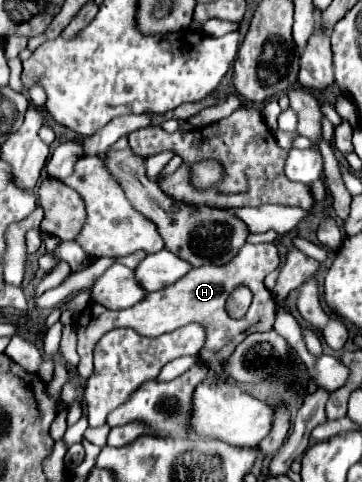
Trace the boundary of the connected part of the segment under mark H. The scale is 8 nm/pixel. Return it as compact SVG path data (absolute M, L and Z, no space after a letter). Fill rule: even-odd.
M262 242L262 244L244 244L240 252L226 264L226 266L202 266L194 268L186 274L186 278L180 278L174 286L168 286L158 292L150 292L142 304L110 312L106 308L92 306L88 310L88 324L82 326L82 316L76 322L76 334L78 334L78 354L80 364L78 372L84 380L92 376L92 358L94 358L94 346L98 344L100 336L114 330L114 326L126 326L134 328L142 336L162 336L166 332L172 332L184 324L190 324L192 320L200 320L208 328L208 342L212 342L212 370L218 370L220 378L230 378L228 374L228 360L234 354L234 348L258 326L262 320L270 320L270 328L276 318L276 302L272 292L264 286L264 278L280 264L278 250L274 244ZM248 286L252 290L252 304L248 314L242 320L232 320L226 314L226 300L232 294L234 288ZM186 308L186 318L184 318Z

